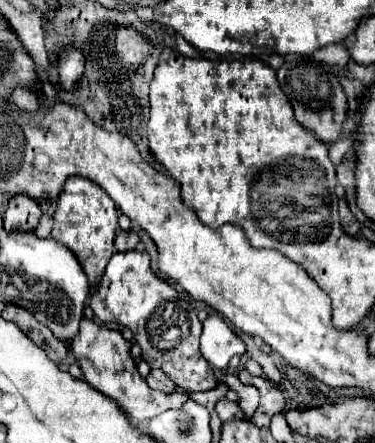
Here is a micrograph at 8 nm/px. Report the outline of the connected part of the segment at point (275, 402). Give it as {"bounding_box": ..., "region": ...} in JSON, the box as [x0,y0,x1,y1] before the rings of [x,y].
{"bounding_box":[237,369,285,427],"region":[[[241,369],[237,377],[239,377],[243,383],[251,383],[251,385],[255,385],[255,387],[261,391],[259,407],[257,407],[257,411],[251,415],[249,421],[251,421],[255,427],[269,427],[271,417],[285,411],[285,397],[283,397],[281,389],[277,389],[269,379],[265,379],[265,377],[255,377],[255,375],[247,373],[245,369]]]}

